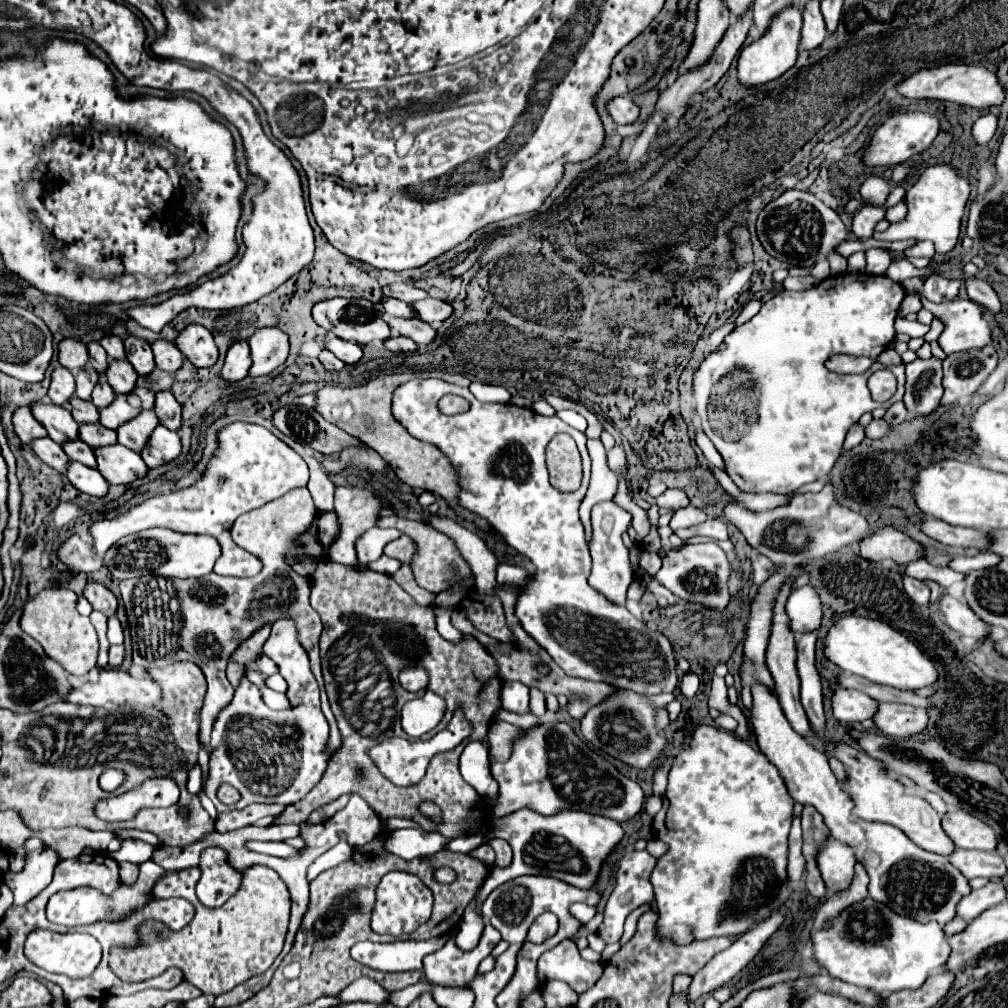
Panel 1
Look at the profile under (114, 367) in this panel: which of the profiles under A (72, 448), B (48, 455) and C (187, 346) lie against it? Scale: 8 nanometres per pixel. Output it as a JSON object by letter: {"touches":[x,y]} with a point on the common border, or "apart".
{"A":"apart","B":"apart","C":"apart"}

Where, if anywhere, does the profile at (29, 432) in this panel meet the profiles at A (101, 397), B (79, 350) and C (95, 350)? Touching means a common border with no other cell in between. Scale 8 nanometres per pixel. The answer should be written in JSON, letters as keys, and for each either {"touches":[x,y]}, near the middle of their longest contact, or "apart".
{"A":"apart","B":"apart","C":"apart"}

